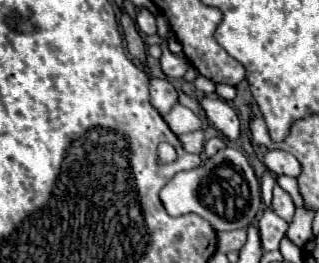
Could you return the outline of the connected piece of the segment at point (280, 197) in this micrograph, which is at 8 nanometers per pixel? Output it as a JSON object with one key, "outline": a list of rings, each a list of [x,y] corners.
{"outline":[[[275,184],[275,188],[273,188],[273,202],[271,202],[271,208],[275,208],[275,212],[277,212],[283,220],[287,220],[287,222],[293,220],[295,206],[293,206],[289,194],[287,194],[281,186],[277,186],[277,184]]]}

